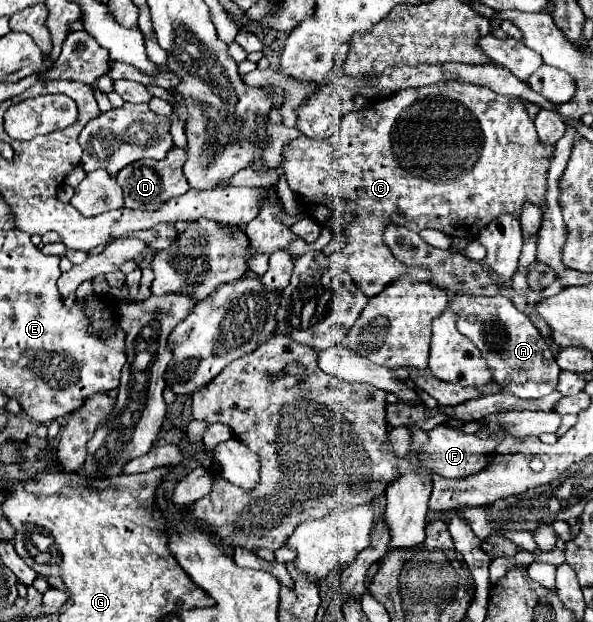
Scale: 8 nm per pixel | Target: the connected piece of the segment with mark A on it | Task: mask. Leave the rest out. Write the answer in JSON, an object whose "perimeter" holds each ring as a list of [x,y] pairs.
{"perimeter":[[[456,292],[450,294],[450,308],[458,316],[456,328],[480,348],[500,388],[510,390],[520,398],[542,398],[556,390],[560,368],[554,360],[554,352],[542,340],[530,318],[516,310],[516,306],[506,296],[498,294],[488,298]]]}

